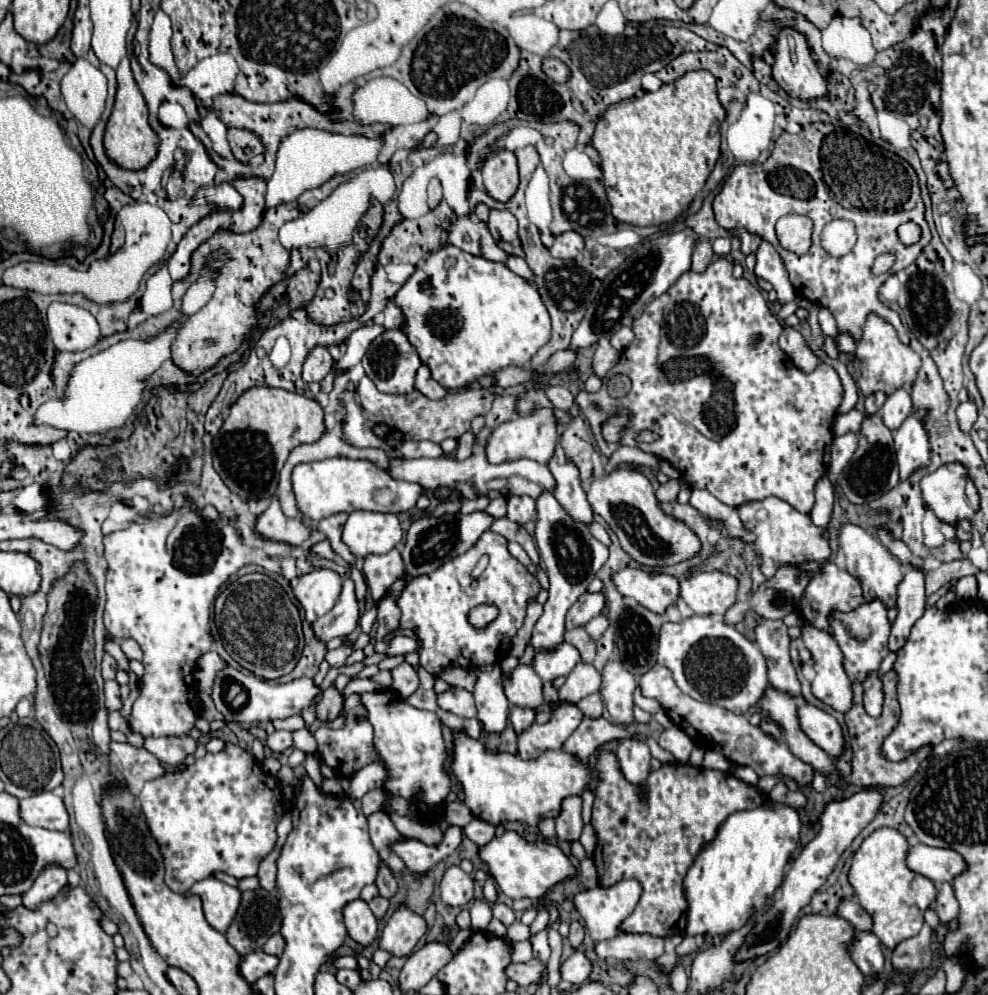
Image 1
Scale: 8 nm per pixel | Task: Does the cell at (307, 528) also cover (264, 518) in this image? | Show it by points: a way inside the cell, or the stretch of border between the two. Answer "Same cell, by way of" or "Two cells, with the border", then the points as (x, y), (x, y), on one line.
Same cell, by way of (269, 530)

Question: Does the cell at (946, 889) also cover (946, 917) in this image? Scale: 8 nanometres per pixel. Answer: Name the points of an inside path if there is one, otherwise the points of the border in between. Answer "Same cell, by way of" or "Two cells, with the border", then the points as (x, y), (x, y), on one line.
Same cell, by way of (949, 907)

